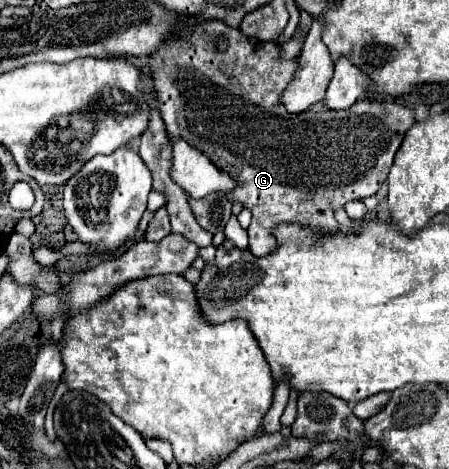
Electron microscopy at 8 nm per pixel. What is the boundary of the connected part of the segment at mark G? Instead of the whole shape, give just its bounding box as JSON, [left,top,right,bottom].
[150,20,416,256]

